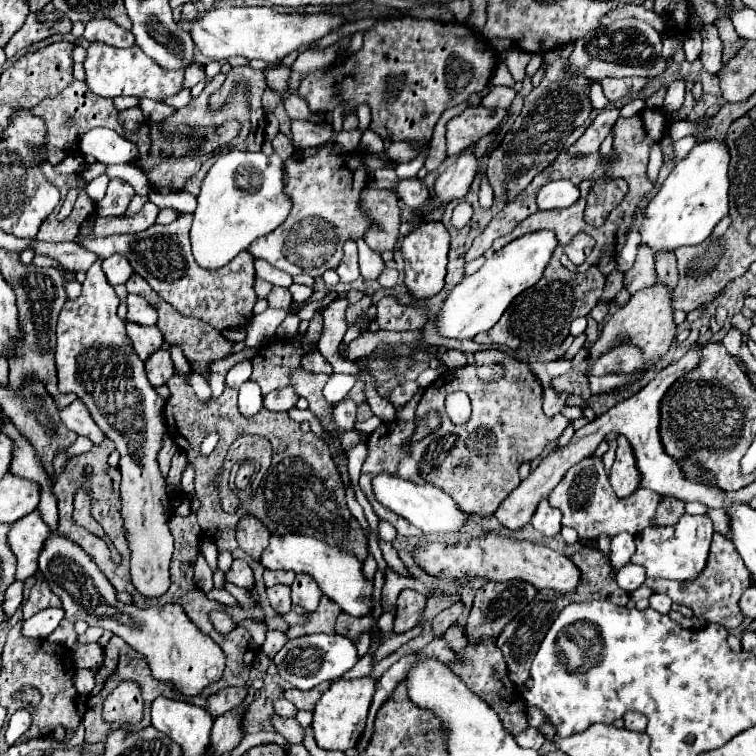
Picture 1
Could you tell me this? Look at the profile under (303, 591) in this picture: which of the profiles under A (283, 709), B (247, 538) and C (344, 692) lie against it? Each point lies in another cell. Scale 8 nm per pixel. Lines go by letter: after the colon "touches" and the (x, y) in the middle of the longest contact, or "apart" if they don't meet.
A: apart
B: apart
C: apart

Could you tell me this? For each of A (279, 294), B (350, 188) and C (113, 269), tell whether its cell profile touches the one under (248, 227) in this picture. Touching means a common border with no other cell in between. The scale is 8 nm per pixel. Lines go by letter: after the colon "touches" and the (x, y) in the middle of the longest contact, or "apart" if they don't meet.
A: apart
B: touches (280, 225)
C: apart

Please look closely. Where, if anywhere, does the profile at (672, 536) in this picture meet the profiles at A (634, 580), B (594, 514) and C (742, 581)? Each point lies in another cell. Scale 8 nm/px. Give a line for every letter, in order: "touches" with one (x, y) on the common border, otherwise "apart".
A: touches (640, 566)
B: touches (642, 529)
C: touches (696, 577)

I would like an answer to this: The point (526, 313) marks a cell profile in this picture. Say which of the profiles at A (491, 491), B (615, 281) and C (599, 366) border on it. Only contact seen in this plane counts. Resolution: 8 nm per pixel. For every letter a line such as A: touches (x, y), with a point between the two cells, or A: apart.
A: touches (508, 350)
B: touches (603, 288)
C: apart

